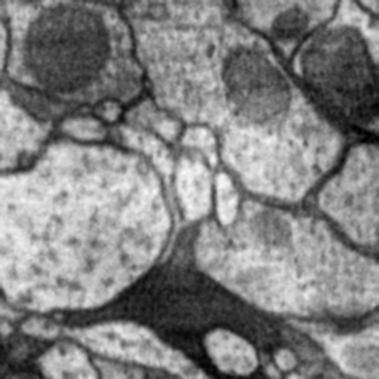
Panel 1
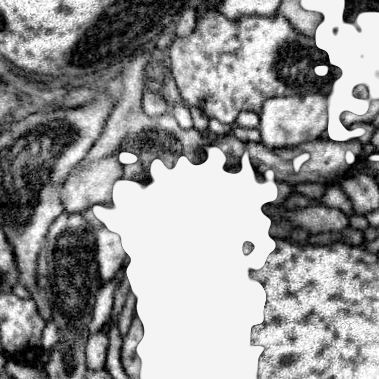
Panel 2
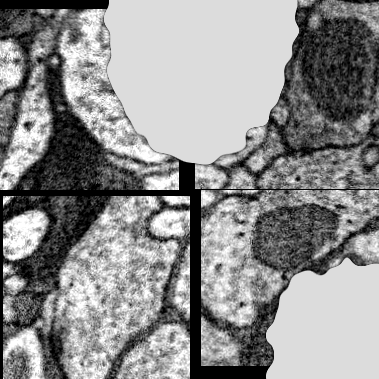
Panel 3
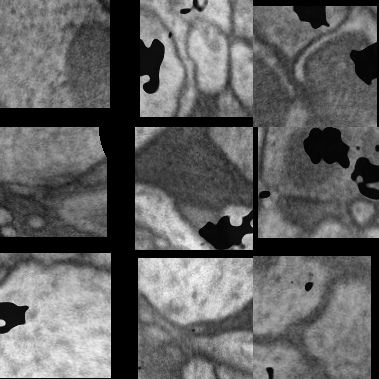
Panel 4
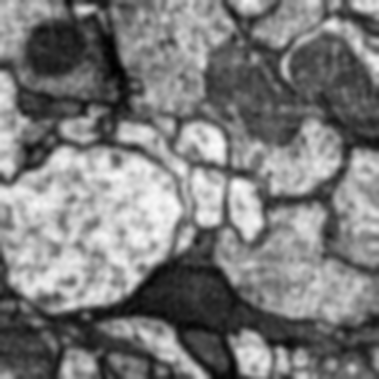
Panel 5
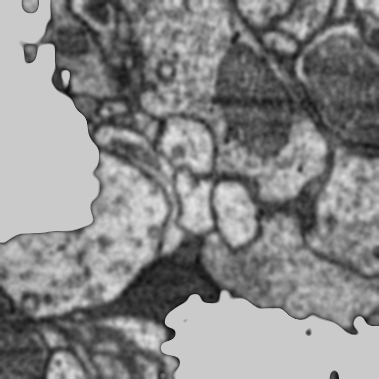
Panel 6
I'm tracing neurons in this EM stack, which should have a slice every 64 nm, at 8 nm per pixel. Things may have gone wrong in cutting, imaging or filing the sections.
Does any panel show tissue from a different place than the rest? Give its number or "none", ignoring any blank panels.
2

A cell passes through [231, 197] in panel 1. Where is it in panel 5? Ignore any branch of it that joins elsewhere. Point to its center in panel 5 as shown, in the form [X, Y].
[246, 213]

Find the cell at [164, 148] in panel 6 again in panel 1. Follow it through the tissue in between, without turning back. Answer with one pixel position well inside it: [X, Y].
[195, 138]

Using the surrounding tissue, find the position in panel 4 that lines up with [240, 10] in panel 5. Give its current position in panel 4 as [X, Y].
[256, 15]

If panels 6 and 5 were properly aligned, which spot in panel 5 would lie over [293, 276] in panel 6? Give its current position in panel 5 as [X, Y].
[306, 274]

